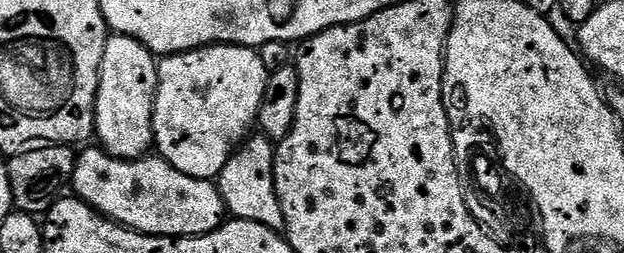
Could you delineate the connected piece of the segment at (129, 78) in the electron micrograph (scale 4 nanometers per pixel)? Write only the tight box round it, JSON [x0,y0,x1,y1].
[94,33,158,161]

